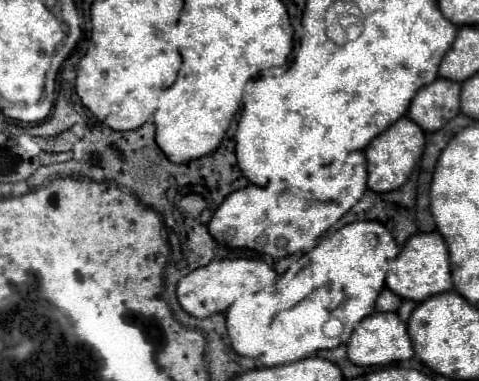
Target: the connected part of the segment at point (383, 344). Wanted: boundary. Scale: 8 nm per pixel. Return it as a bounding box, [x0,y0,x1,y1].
[347,313,413,365]

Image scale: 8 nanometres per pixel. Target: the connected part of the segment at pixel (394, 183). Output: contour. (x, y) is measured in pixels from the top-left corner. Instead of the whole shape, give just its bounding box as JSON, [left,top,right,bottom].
[365,117,425,193]

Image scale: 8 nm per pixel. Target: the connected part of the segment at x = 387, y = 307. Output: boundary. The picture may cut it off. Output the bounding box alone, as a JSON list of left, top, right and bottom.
[377,287,401,311]

